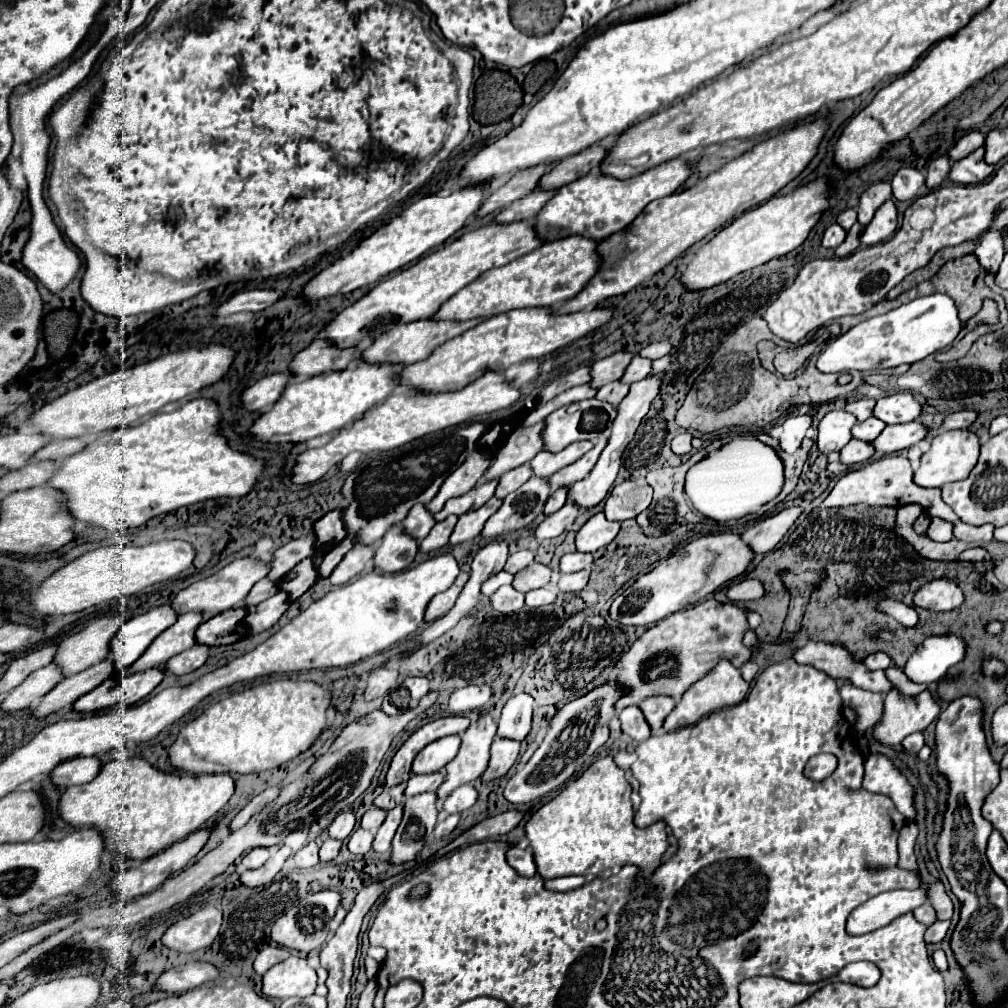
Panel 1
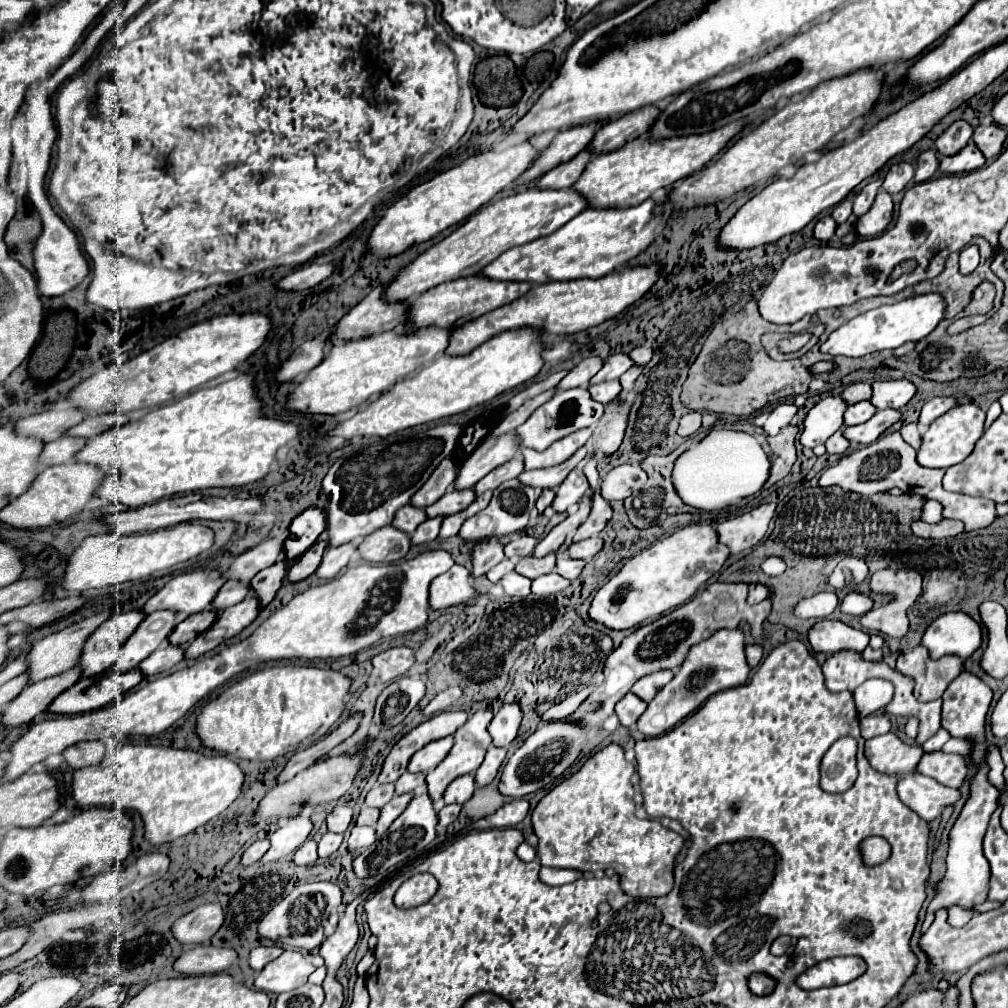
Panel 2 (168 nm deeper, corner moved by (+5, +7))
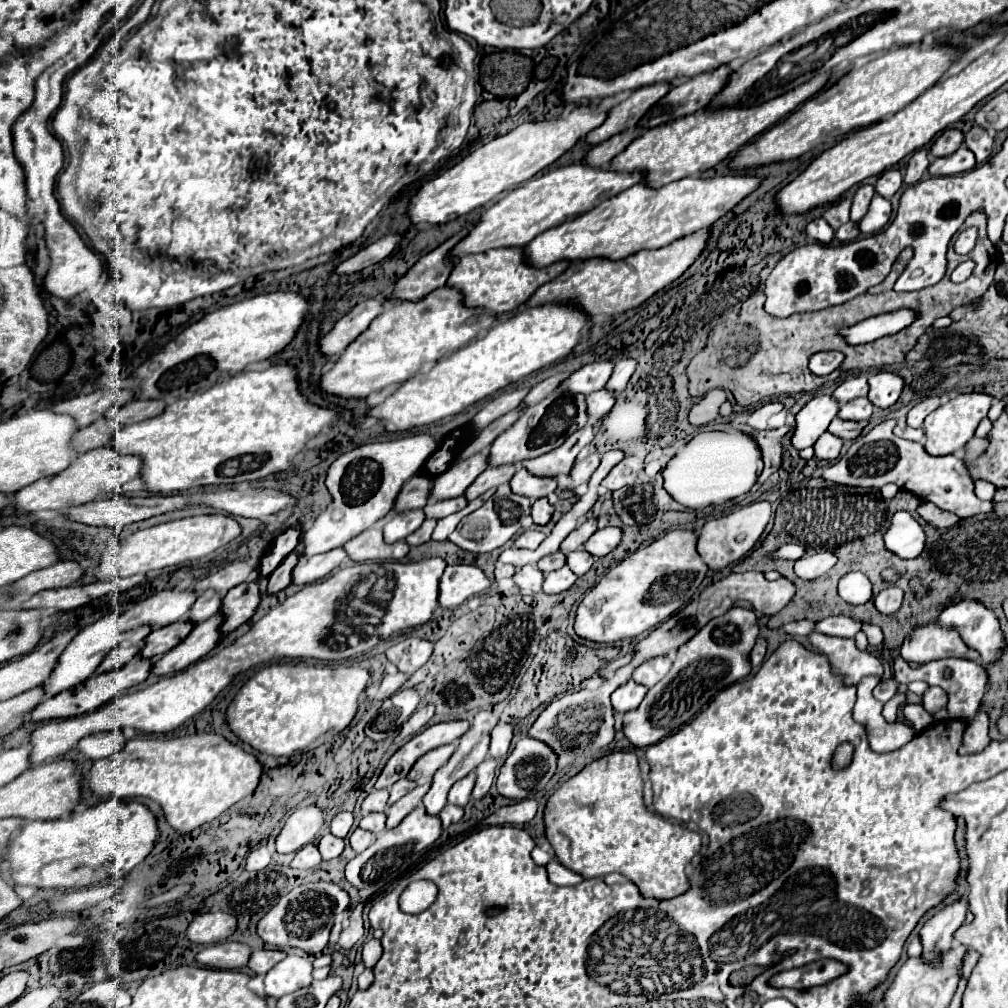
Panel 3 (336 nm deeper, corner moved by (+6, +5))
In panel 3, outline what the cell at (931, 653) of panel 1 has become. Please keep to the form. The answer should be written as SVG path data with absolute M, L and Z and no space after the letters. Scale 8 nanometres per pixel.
M960 601L946 607L940 613L938 623L948 629L954 627L962 641L980 653L985 664L998 659L1004 651L1004 637L996 615L976 601Z

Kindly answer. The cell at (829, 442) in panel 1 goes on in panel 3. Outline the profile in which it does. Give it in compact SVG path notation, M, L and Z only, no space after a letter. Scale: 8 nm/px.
M820 395L808 401L802 411L796 415L796 429L792 433L792 445L796 449L812 447L822 433L828 431L828 425L838 415L838 401L830 395Z

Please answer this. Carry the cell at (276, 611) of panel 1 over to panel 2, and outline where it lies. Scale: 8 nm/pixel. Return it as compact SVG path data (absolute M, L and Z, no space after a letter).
M253 593L247 595L247 599L243 599L241 603L233 605L225 611L219 611L215 623L207 631L199 633L199 637L185 647L185 659L197 659L209 651L213 651L219 643L235 637L257 615L259 615L259 601Z

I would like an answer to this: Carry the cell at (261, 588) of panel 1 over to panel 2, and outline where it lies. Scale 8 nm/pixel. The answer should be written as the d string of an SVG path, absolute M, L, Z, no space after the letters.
M227 581L223 583L223 587L217 591L215 599L213 599L213 609L215 611L223 611L235 603L239 603L241 599L245 599L245 595L249 593L249 585L241 585L239 581Z

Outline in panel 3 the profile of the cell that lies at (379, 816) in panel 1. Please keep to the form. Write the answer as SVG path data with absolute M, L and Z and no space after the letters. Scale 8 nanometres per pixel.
M368 813L368 815L362 817L360 827L368 829L372 833L380 833L384 829L384 823L386 823L386 815L384 813Z

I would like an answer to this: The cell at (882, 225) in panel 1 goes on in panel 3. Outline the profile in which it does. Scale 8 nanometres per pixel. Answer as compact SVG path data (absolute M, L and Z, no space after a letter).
M876 193L874 199L872 199L872 203L870 203L868 213L866 213L864 219L858 223L860 231L862 231L864 235L874 235L874 233L878 233L878 231L884 229L884 225L888 223L890 213L892 213L890 201L888 201L888 199L882 199L882 197Z

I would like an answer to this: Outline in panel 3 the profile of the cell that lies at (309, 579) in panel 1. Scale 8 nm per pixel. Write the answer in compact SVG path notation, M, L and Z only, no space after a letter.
M260 579L240 583L234 589L230 589L222 601L222 615L226 617L226 623L222 625L222 633L228 635L230 631L246 623L256 613L260 605L260 597L262 597Z

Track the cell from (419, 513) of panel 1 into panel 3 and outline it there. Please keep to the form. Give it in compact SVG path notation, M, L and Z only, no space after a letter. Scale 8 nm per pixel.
M404 511L404 513L394 513L390 521L384 525L384 541L386 543L396 543L400 539L406 539L410 533L414 533L424 521L424 511Z

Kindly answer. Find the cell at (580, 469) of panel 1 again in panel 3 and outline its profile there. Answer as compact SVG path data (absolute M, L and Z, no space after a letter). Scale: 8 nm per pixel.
M518 467L516 475L510 481L510 487L514 493L526 495L530 499L540 499L554 493L558 487L558 481L556 477L538 477L528 473L524 467Z

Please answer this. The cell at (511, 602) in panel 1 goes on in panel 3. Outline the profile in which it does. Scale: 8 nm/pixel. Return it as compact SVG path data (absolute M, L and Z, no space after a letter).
M526 565L514 573L512 581L518 585L518 589L524 595L532 595L532 593L538 593L542 589L544 575L536 569L536 565Z

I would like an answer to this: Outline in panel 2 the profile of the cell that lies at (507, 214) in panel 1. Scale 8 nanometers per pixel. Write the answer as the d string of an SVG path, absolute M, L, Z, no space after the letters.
M583 149L583 151L581 151L579 155L575 155L571 161L561 163L561 165L557 165L555 169L551 169L549 173L545 173L537 185L539 185L539 187L571 187L571 185L579 179L581 171L583 171L585 165L591 161L591 157L593 157L591 151Z

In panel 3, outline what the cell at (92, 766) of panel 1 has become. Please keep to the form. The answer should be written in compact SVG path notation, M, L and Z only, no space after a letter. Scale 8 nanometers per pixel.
M116 729L116 731L84 737L78 743L78 751L90 761L98 761L98 759L106 759L106 757L114 755L116 751L120 751L124 747L124 743L126 741L122 737L122 731Z

